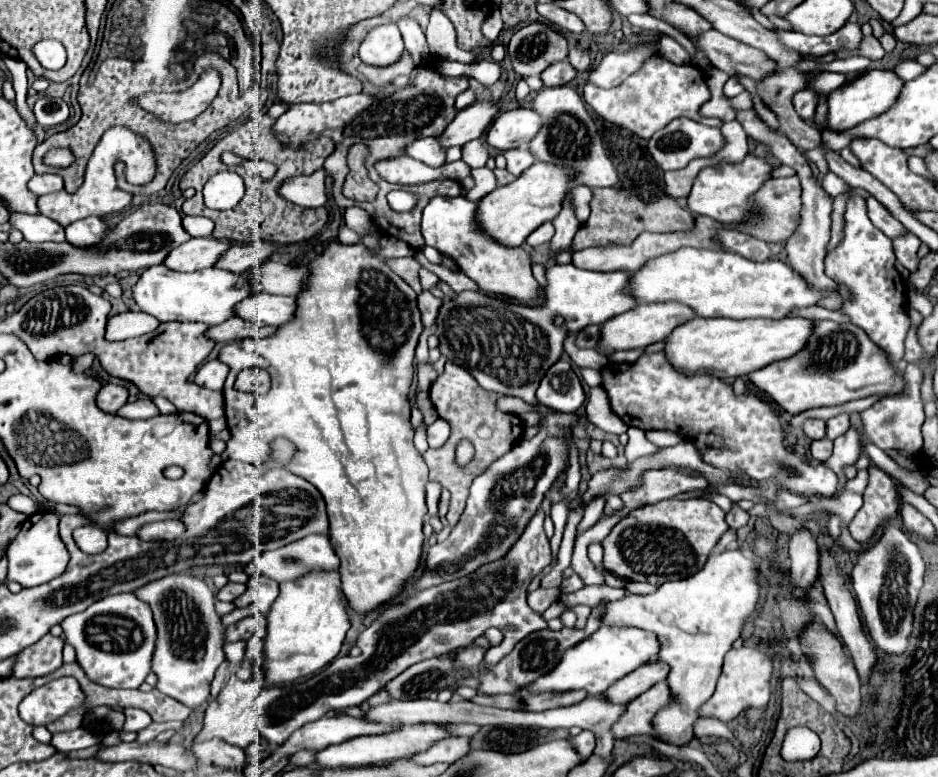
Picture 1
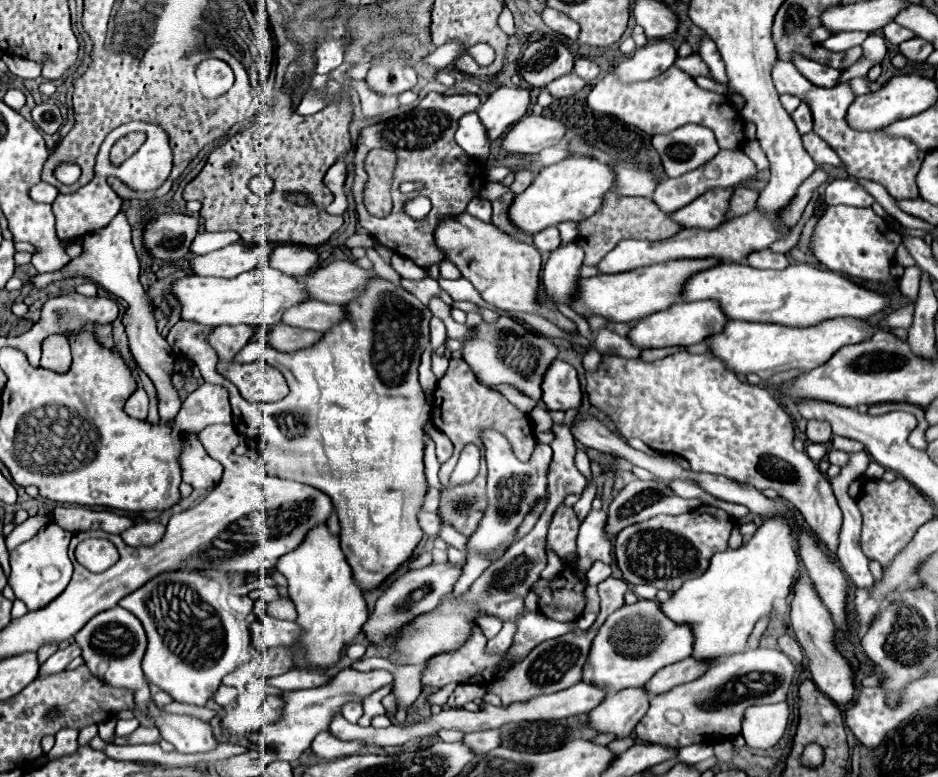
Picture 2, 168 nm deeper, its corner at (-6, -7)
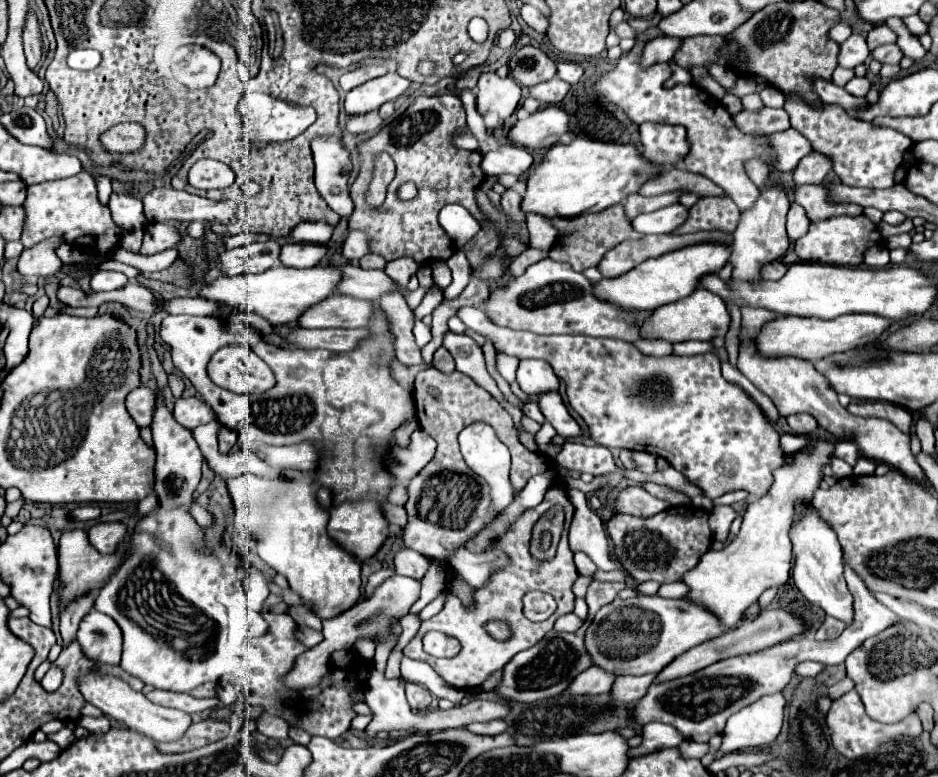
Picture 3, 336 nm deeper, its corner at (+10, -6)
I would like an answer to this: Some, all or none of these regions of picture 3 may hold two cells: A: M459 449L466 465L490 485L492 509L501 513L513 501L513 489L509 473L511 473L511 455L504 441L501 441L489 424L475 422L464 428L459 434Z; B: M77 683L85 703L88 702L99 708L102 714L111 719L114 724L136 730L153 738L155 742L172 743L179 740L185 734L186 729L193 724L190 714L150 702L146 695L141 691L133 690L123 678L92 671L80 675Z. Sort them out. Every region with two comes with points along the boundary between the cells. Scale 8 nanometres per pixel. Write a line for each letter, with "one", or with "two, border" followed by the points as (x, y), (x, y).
A: one
B: one

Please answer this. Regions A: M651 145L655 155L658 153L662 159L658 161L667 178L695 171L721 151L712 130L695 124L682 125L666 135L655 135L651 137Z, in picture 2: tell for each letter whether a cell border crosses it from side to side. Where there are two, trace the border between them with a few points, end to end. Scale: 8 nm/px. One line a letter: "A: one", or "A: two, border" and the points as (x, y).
A: one

